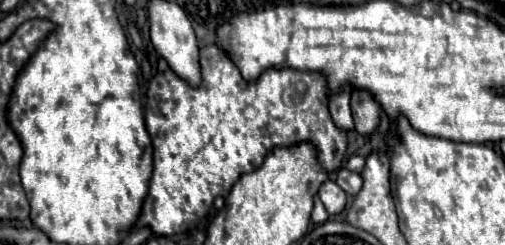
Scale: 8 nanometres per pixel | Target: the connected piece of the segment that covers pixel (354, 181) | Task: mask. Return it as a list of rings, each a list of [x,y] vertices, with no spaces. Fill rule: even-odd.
[[[339,169],[337,173],[337,185],[347,193],[347,195],[357,195],[361,189],[361,175],[353,173],[349,169]]]

